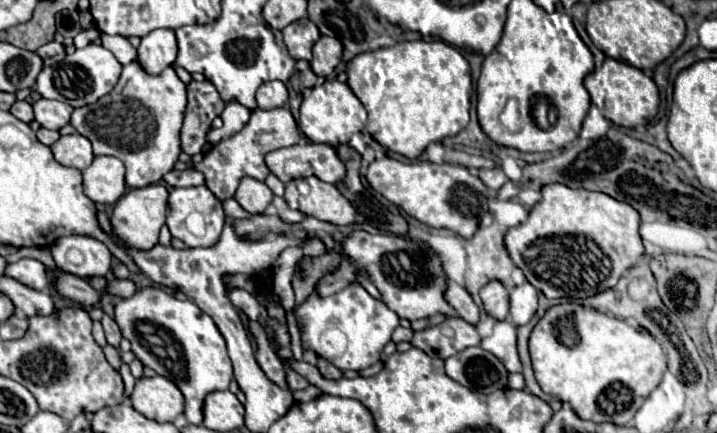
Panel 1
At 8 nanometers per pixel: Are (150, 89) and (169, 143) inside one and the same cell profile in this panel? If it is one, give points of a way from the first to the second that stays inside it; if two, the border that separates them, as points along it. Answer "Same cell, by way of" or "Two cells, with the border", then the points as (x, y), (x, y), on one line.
Same cell, by way of (158, 116)

